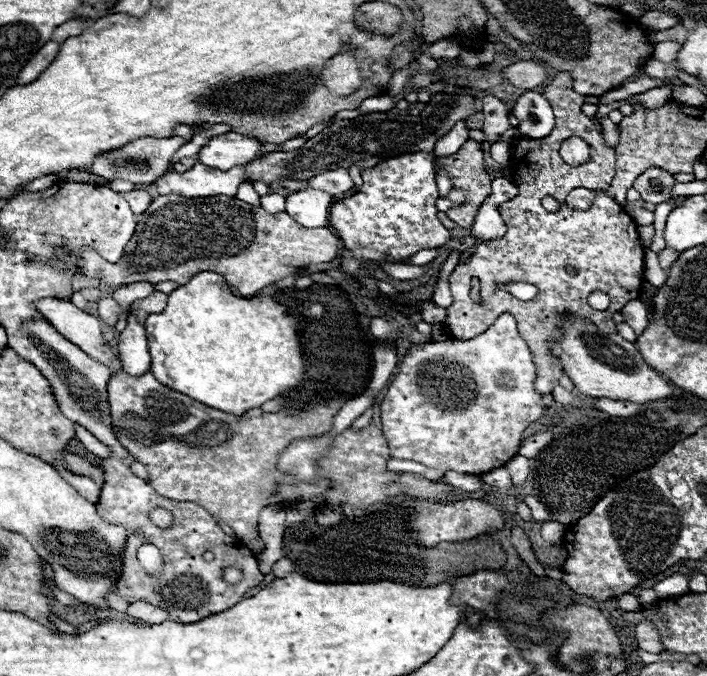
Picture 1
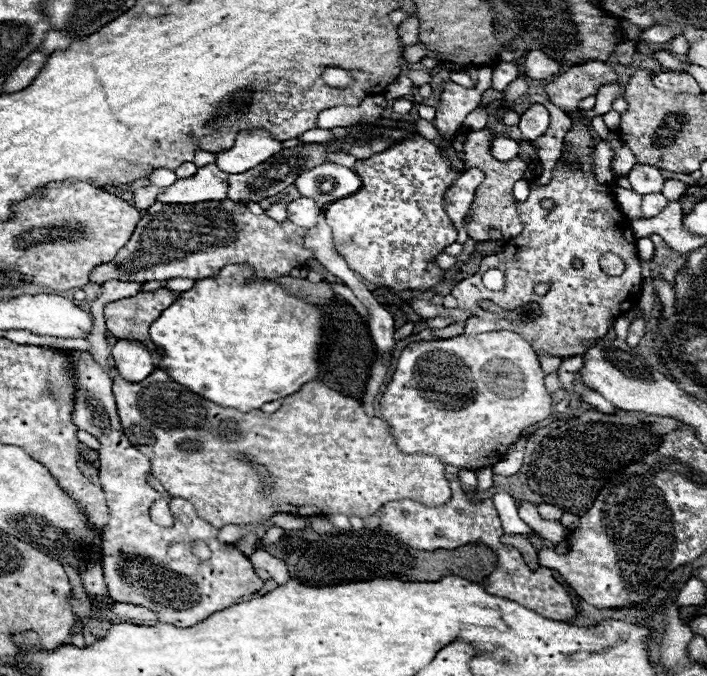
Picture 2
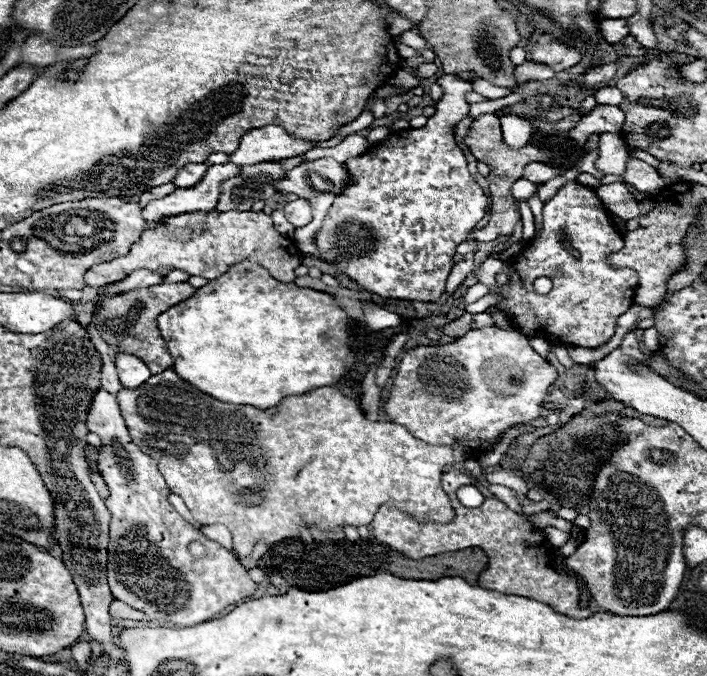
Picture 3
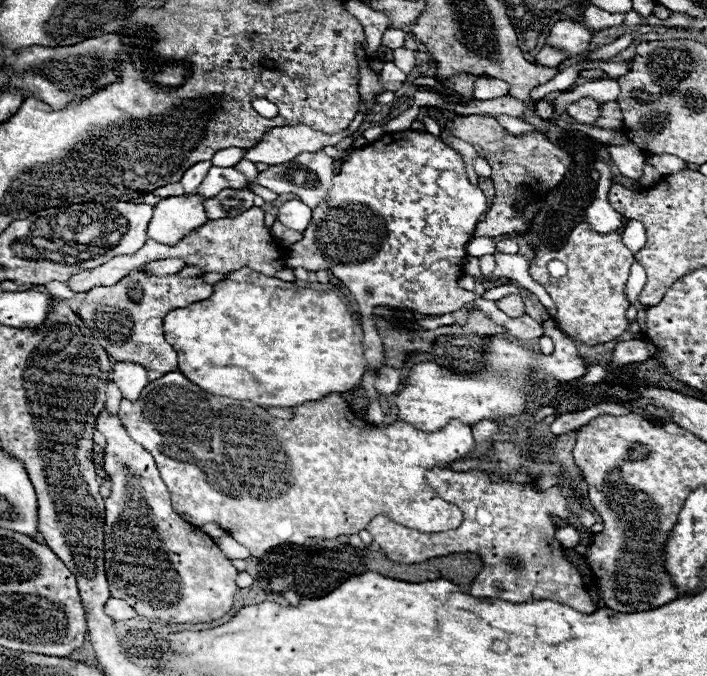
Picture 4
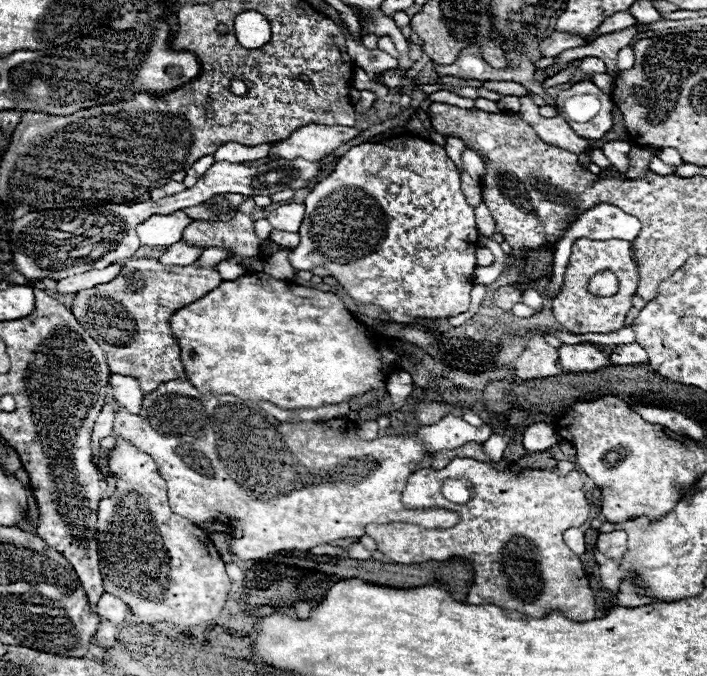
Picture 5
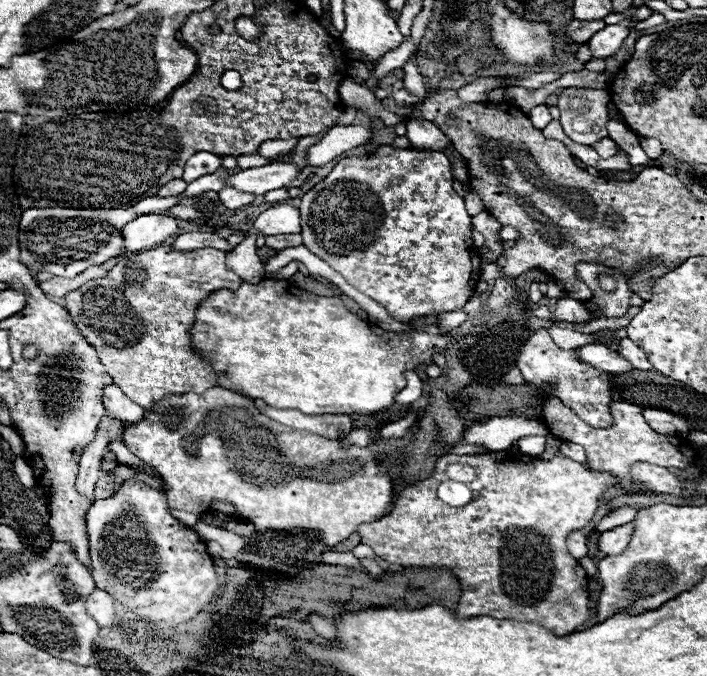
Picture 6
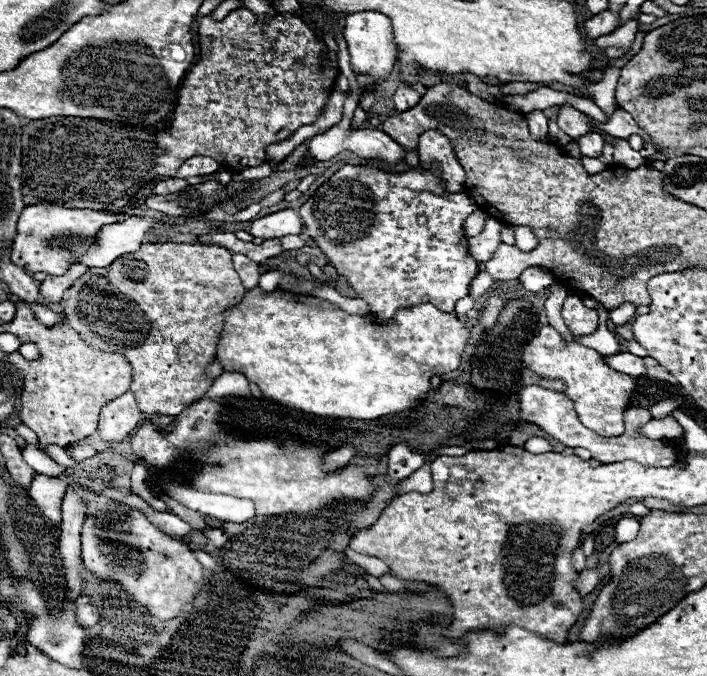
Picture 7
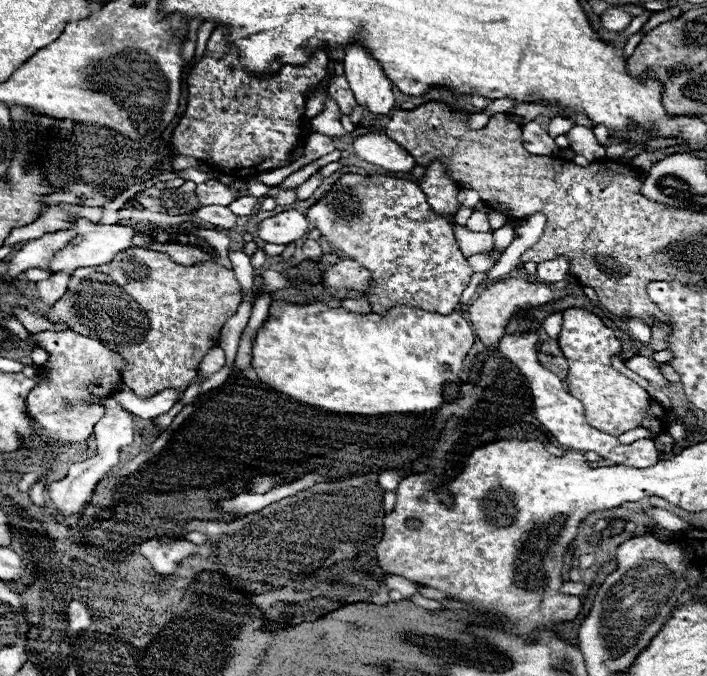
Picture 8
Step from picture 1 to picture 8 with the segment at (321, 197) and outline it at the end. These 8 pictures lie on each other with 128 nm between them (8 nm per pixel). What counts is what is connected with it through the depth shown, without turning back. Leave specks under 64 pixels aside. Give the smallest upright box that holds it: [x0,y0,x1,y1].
[258,210,308,244]

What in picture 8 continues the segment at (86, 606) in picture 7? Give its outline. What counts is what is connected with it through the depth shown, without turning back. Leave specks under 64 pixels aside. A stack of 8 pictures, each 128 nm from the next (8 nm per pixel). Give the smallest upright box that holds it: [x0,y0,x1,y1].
[68,602,92,630]

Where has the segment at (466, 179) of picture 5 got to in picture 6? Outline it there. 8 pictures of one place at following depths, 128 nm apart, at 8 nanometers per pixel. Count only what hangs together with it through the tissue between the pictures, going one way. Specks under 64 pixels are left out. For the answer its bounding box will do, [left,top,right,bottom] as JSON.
[464,184,484,216]

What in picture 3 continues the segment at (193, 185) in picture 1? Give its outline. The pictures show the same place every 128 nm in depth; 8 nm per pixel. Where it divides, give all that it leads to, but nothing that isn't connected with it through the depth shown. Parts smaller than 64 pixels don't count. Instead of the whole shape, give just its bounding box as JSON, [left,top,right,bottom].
[144,164,242,228]

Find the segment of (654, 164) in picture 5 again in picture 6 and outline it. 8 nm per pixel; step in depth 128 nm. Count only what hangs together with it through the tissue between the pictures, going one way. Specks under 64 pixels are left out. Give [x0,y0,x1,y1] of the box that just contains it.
[640,138,663,159]

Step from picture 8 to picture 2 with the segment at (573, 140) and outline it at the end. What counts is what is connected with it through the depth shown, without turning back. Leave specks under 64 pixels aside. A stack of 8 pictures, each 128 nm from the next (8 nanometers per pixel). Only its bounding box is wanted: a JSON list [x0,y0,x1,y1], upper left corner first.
[626,164,666,196]

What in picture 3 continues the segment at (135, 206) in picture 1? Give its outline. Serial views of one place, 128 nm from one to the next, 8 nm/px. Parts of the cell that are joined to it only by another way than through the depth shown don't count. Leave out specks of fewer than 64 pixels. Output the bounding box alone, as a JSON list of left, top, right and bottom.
[138,183,176,206]

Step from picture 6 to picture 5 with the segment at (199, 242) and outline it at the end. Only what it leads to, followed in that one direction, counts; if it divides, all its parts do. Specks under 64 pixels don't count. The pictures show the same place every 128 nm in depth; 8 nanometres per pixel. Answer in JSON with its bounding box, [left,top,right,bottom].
[160,240,202,266]

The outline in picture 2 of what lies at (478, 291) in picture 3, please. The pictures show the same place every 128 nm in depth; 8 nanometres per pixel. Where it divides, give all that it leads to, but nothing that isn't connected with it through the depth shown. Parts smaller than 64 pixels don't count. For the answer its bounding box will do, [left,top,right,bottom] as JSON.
[412,318,455,334]

